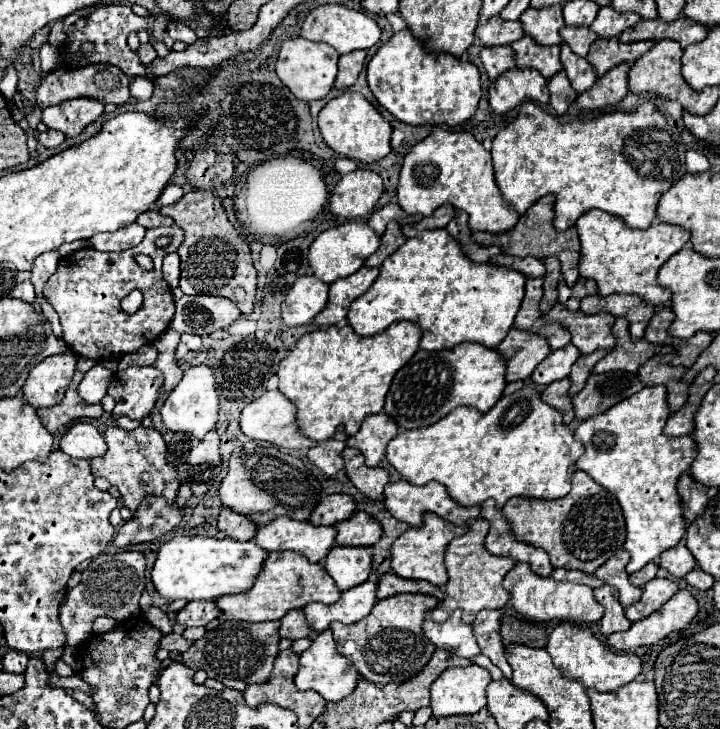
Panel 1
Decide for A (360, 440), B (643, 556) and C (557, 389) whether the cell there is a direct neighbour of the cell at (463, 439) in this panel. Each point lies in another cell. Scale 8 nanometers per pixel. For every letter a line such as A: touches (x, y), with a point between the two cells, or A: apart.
A: touches (389, 442)
B: touches (583, 449)
C: touches (552, 407)

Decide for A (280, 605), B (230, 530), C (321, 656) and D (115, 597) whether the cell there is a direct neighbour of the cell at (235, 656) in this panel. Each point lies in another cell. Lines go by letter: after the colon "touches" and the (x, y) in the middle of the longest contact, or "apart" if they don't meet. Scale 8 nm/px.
A: touches (249, 621)
B: apart
C: apart
D: apart

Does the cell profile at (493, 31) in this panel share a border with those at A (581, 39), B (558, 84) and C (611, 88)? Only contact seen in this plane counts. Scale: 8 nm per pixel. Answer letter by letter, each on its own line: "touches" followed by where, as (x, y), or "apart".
A: apart
B: apart
C: apart

